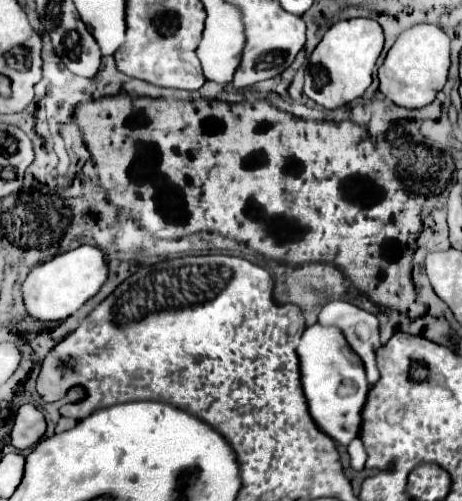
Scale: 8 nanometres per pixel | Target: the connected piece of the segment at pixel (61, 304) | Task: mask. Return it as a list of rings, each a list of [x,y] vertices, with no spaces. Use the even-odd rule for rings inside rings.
[[[80,245],[68,253],[56,255],[54,259],[34,267],[22,285],[24,305],[30,315],[44,321],[62,321],[74,315],[88,299],[92,299],[106,283],[108,265],[104,253],[94,245]]]

